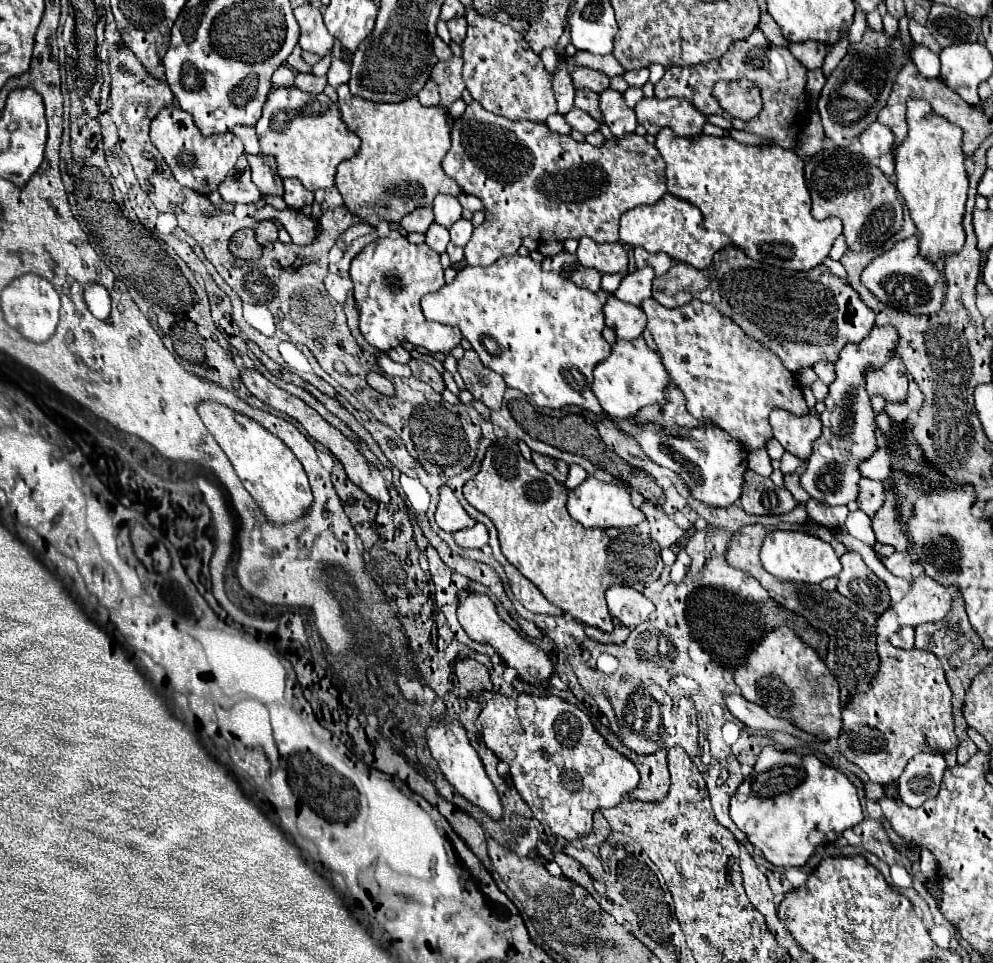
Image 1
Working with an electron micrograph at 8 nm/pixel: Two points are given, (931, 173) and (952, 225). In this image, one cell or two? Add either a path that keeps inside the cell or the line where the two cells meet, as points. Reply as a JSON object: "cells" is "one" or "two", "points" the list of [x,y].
{"cells":"one","points":[[949,200]]}

